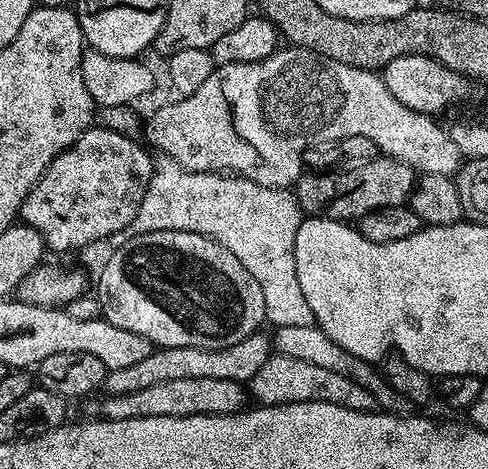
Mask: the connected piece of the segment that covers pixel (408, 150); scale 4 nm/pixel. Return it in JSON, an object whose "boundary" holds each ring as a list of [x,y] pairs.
{"boundary":[[[290,45],[287,49],[279,48],[267,60],[255,60],[254,62],[236,62],[235,64],[214,65],[211,76],[207,76],[207,81],[197,89],[196,92],[178,97],[178,102],[169,102],[166,106],[161,106],[149,118],[149,142],[148,145],[154,151],[162,150],[164,157],[170,162],[177,162],[185,170],[194,170],[204,174],[214,172],[228,172],[239,178],[246,178],[255,184],[264,186],[280,186],[289,188],[294,185],[299,171],[302,169],[301,157],[305,150],[312,146],[325,146],[328,142],[341,142],[344,138],[366,138],[369,142],[374,142],[378,146],[382,155],[390,158],[398,158],[400,162],[405,162],[411,169],[416,170],[418,175],[423,174],[447,174],[456,175],[461,168],[463,156],[459,148],[455,146],[455,140],[451,140],[448,129],[443,128],[437,123],[436,117],[428,114],[420,114],[417,110],[407,108],[387,92],[387,84],[380,73],[363,68],[355,68],[351,64],[339,64],[339,60],[331,60],[331,56],[319,56],[319,52],[305,50],[301,46]]]}

